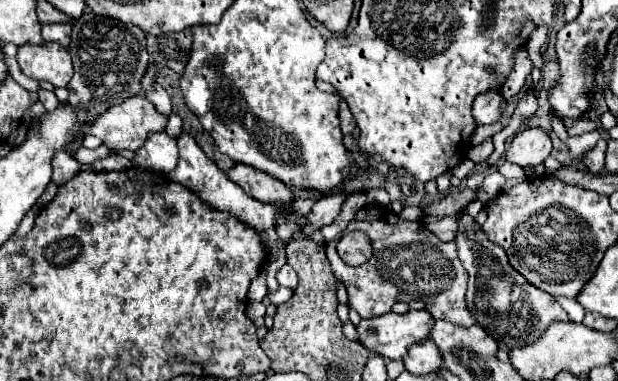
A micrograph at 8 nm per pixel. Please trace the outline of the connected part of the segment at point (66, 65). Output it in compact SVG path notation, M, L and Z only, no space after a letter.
M47 42L41 46L23 44L17 52L17 60L23 74L33 80L47 80L53 86L65 88L73 76L71 56L57 42Z

